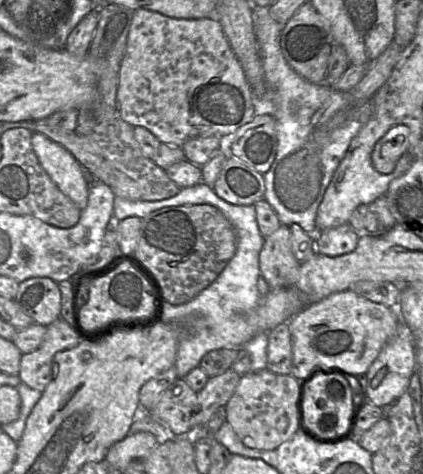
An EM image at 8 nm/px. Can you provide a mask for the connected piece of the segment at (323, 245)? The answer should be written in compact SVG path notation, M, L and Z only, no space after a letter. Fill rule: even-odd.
M348 223L325 230L317 239L316 253L336 257L355 250L360 234Z

